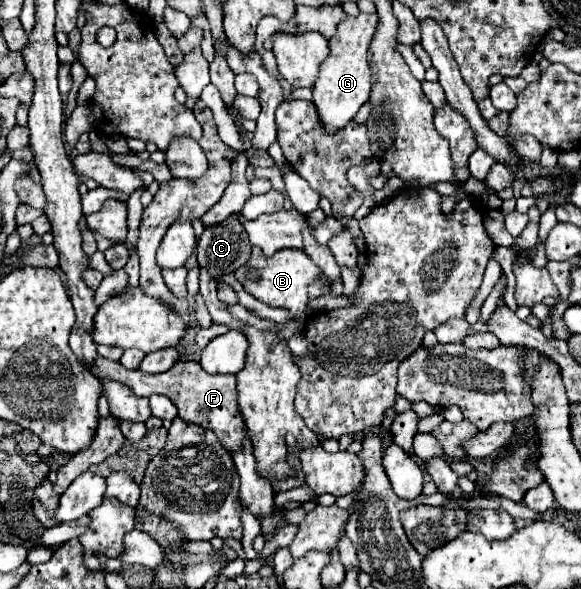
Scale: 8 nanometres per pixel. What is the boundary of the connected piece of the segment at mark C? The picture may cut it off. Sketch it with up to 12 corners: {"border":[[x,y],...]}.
{"border":[[236,214],[206,226],[198,266],[212,278],[236,272],[252,244]]}

